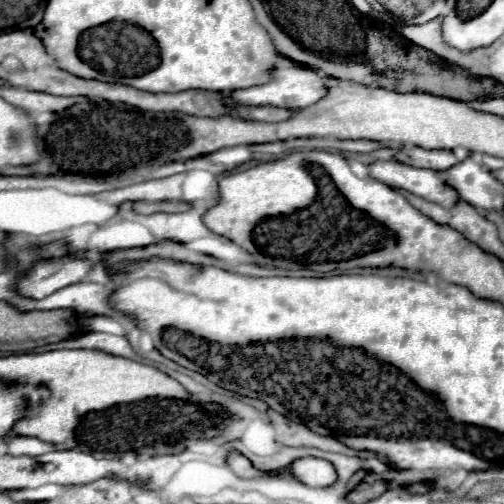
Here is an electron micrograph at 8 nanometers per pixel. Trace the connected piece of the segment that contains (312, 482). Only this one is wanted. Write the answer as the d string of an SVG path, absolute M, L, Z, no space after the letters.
M313 456L297 458L289 466L289 472L297 482L309 488L329 488L337 482L335 466L323 458L313 458Z

